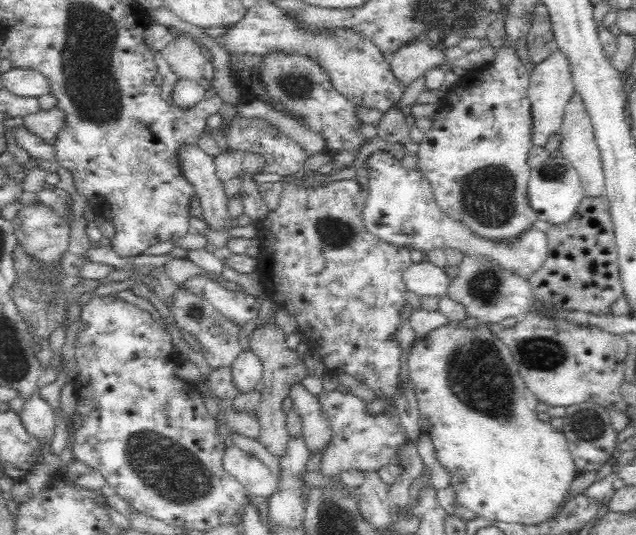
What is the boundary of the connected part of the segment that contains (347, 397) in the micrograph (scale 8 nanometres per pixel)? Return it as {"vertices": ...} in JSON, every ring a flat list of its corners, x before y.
{"vertices":[[323,390,318,399,333,432,323,454,320,471,328,476,339,477,346,470,377,470,380,466,399,462,398,449,408,441,399,417,386,412,379,415,368,413,366,403,350,392]]}

